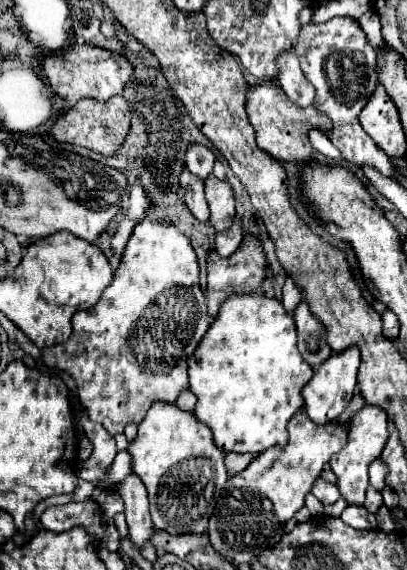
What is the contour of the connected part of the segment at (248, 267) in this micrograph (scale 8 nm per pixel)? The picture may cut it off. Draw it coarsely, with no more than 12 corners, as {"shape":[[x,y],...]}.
{"shape":[[257,238],[229,258],[209,254],[207,306],[217,316],[231,294],[253,294],[267,262]]}

